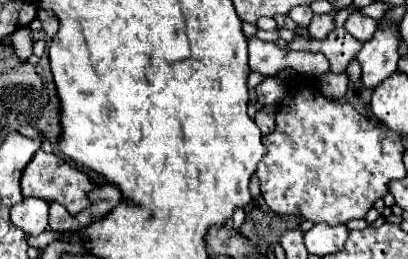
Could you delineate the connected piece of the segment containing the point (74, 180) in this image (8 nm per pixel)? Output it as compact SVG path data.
M38 150L36 156L30 160L30 164L22 172L22 194L24 194L24 198L34 196L34 198L40 198L40 200L44 200L48 204L58 202L70 214L78 214L80 210L90 206L88 192L94 190L94 188L96 188L96 184L94 184L92 178L88 178L88 174L84 174L78 168L70 166L60 156L56 156L52 152L44 152L44 150Z

